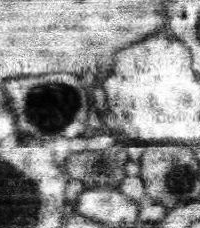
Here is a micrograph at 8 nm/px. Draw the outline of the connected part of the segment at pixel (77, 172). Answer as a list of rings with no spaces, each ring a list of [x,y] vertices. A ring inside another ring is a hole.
[[[118,144],[100,152],[75,152],[67,162],[67,172],[71,178],[82,180],[84,187],[102,187],[102,180],[114,181],[114,185],[121,184],[128,176],[125,164],[128,164],[130,156],[126,147]]]

